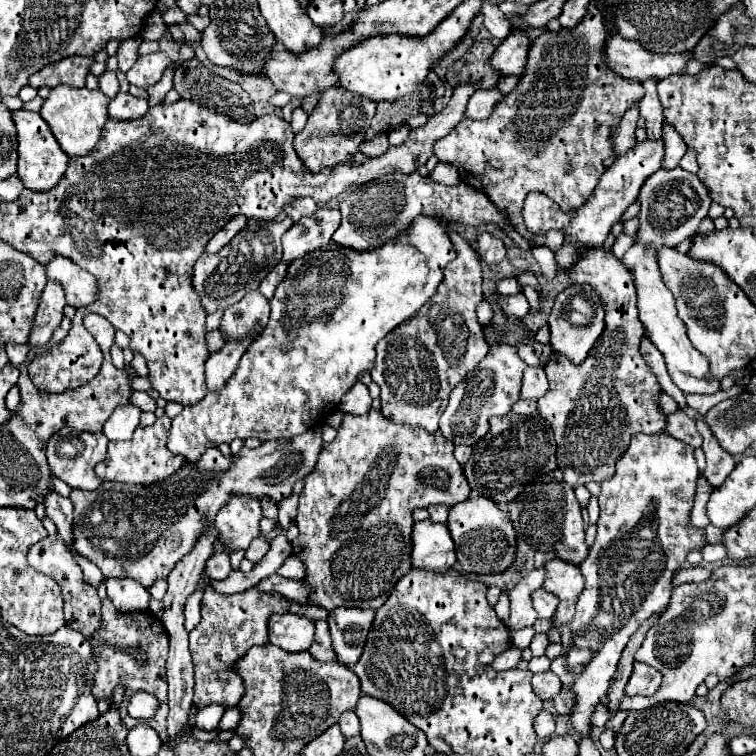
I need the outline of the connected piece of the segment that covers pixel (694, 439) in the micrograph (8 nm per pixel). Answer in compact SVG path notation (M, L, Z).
M675 411L667 415L665 433L671 437L677 437L683 443L689 443L691 447L701 447L701 441L703 441L699 431L695 429L695 421L689 419L683 411Z

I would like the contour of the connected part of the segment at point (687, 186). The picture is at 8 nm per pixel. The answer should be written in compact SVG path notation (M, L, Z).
M661 167L657 169L657 173L647 177L645 185L641 185L641 193L637 201L641 205L637 213L639 229L635 233L635 243L629 247L629 251L621 261L633 271L633 277L635 277L639 319L649 339L653 341L653 345L665 355L667 371L673 383L683 393L717 393L719 381L709 373L709 361L691 345L685 331L685 323L677 315L673 293L669 293L669 289L665 287L657 265L657 251L661 247L665 245L675 247L677 243L697 233L699 223L707 215L711 205L707 189L697 175L687 173L681 167L673 167L673 169Z

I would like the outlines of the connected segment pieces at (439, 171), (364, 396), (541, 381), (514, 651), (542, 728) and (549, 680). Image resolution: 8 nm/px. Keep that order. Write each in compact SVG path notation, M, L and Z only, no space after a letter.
M437 163L437 167L429 173L429 177L435 183L445 183L445 185L459 185L461 183L457 169L449 163Z
M357 381L353 385L353 389L349 389L349 393L341 399L341 405L339 409L343 413L353 413L353 415L365 415L371 411L371 397L369 397L369 389Z
M527 367L523 373L521 399L539 399L549 389L545 371L541 367Z
M509 647L507 653L501 653L497 659L495 659L495 669L509 669L509 667L517 667L517 663L521 661L521 649L517 647Z
M543 709L535 717L535 731L537 731L537 735L541 739L549 739L553 735L553 731L555 731L555 717L547 709Z
M543 671L533 675L533 691L545 701L553 699L561 691L561 681L553 671Z

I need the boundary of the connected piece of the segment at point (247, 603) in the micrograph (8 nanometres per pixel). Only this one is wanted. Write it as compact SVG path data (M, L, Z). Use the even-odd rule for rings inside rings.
M207 589L201 601L201 621L189 633L189 649L195 659L195 705L237 705L243 695L241 677L231 669L231 665L245 655L253 645L267 643L267 619L271 613L285 613L287 601L275 597L273 593L261 593L257 589L247 589L243 593L219 595Z

